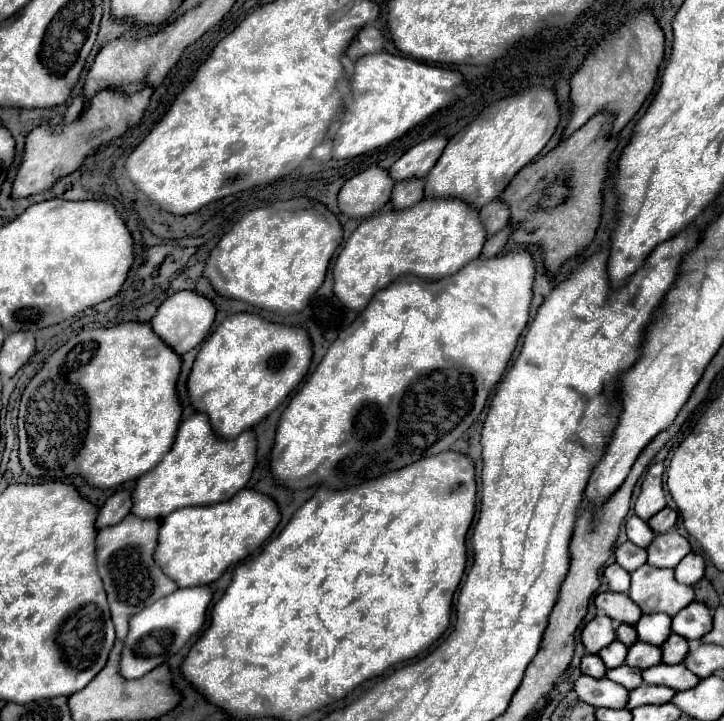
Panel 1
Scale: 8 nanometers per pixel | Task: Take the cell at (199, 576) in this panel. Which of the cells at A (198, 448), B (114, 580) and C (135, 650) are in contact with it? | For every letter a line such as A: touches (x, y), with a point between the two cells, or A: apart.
A: touches (204, 505)
B: touches (157, 562)
C: touches (194, 585)

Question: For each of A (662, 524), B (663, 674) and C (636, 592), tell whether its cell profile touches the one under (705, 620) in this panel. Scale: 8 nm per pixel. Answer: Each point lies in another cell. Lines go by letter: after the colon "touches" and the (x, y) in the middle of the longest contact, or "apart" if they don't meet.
A: apart
B: apart
C: touches (682, 609)

